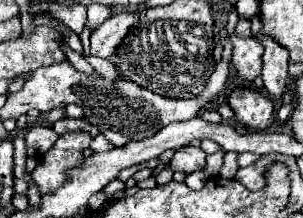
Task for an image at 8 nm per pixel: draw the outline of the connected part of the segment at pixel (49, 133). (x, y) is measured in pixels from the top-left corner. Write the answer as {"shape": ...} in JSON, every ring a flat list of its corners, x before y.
{"shape":[[33,126,29,130,29,134,25,136,25,152,29,158,39,158,45,152,49,152,53,148,53,144,57,142,57,134,51,128,41,128,41,126]]}

